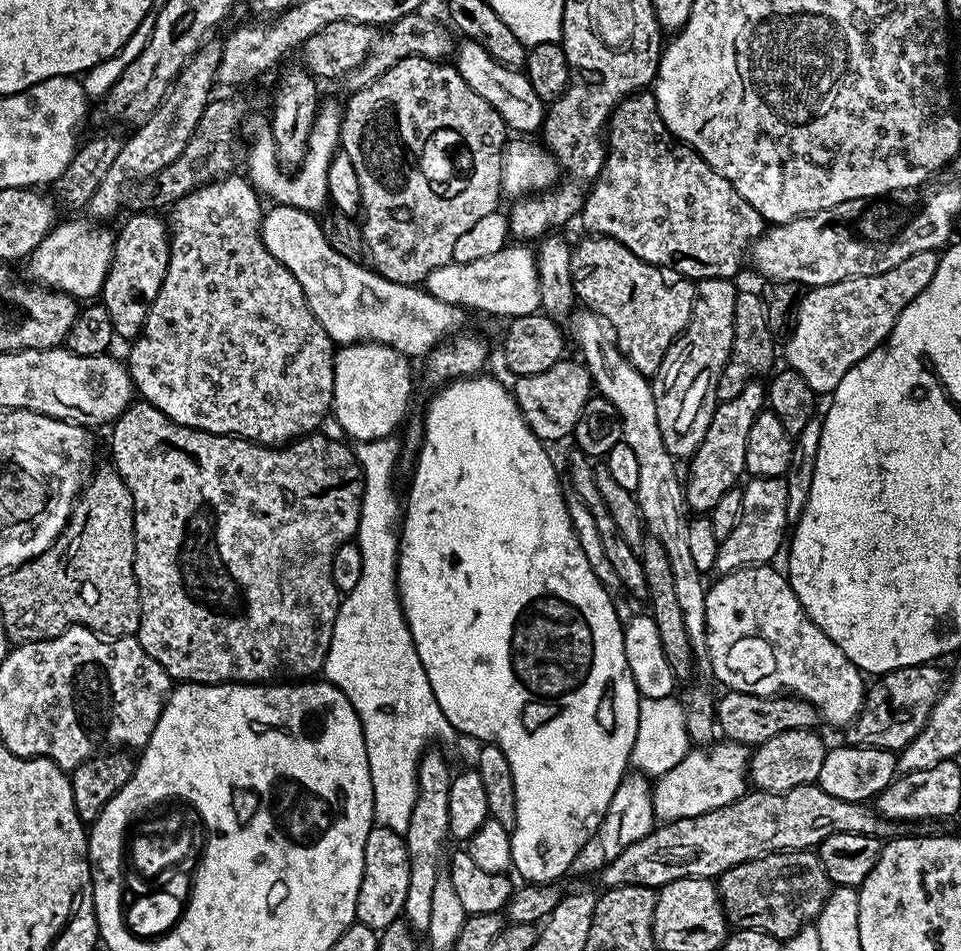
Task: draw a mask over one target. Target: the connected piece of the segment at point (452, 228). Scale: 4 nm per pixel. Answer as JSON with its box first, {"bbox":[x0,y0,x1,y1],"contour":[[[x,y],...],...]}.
{"bbox":[340,56,509,285],"contour":[[[421,56],[402,58],[386,74],[382,74],[370,86],[351,93],[347,97],[348,105],[342,108],[340,121],[340,143],[342,150],[354,162],[354,170],[358,173],[358,186],[360,187],[360,207],[362,209],[362,240],[366,245],[366,252],[372,255],[371,267],[379,276],[384,276],[390,282],[399,284],[419,285],[430,270],[438,270],[442,266],[452,263],[454,245],[461,234],[466,234],[474,222],[486,218],[486,214],[497,211],[499,200],[502,200],[500,186],[500,162],[509,139],[509,129],[505,127],[504,120],[496,110],[479,94],[474,94],[470,86],[466,86],[466,78],[451,63],[439,60],[427,60]]]}

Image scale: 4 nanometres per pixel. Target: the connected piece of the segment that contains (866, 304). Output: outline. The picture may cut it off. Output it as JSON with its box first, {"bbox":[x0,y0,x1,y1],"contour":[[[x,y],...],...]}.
{"bbox":[782,250,939,394],"contour":[[[922,250],[922,254],[913,254],[906,262],[894,266],[894,270],[886,270],[886,274],[855,276],[826,286],[809,287],[796,324],[787,337],[788,349],[782,352],[783,359],[784,356],[788,359],[787,367],[802,374],[818,394],[832,393],[850,366],[862,362],[870,350],[888,339],[894,322],[898,322],[898,314],[930,286],[939,261],[939,251]]]}

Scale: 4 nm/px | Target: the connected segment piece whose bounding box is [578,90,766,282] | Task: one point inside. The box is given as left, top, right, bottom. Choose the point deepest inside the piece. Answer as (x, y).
(657, 196)

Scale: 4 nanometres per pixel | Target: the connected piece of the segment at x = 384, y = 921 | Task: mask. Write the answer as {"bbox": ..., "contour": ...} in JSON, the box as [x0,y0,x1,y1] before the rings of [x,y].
{"bbox":[356,826,410,930],"contour":[[[373,826],[366,834],[362,882],[358,886],[356,920],[371,928],[382,930],[401,919],[406,906],[406,889],[410,886],[410,858],[401,833]]]}

